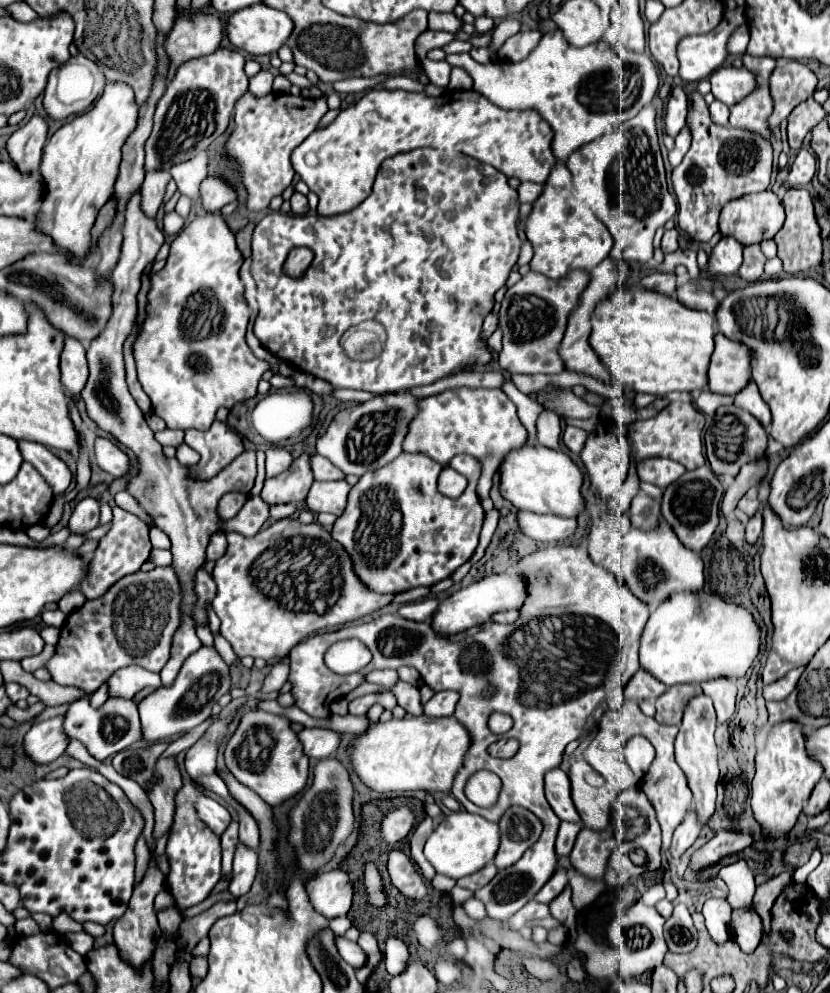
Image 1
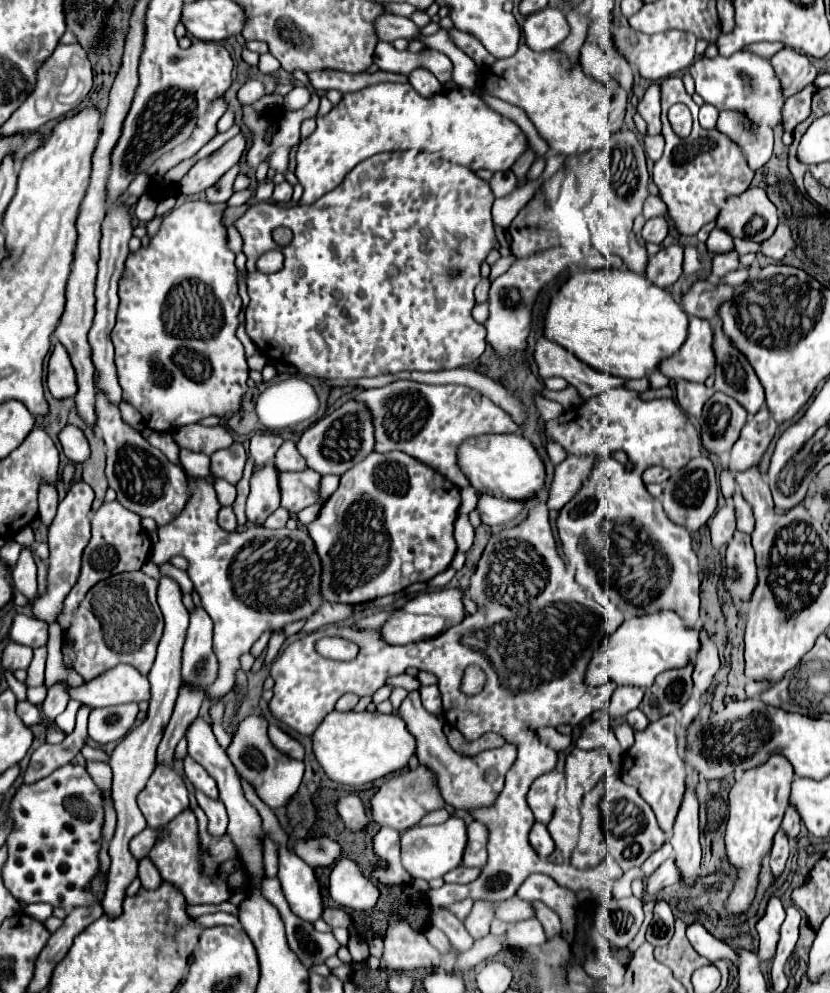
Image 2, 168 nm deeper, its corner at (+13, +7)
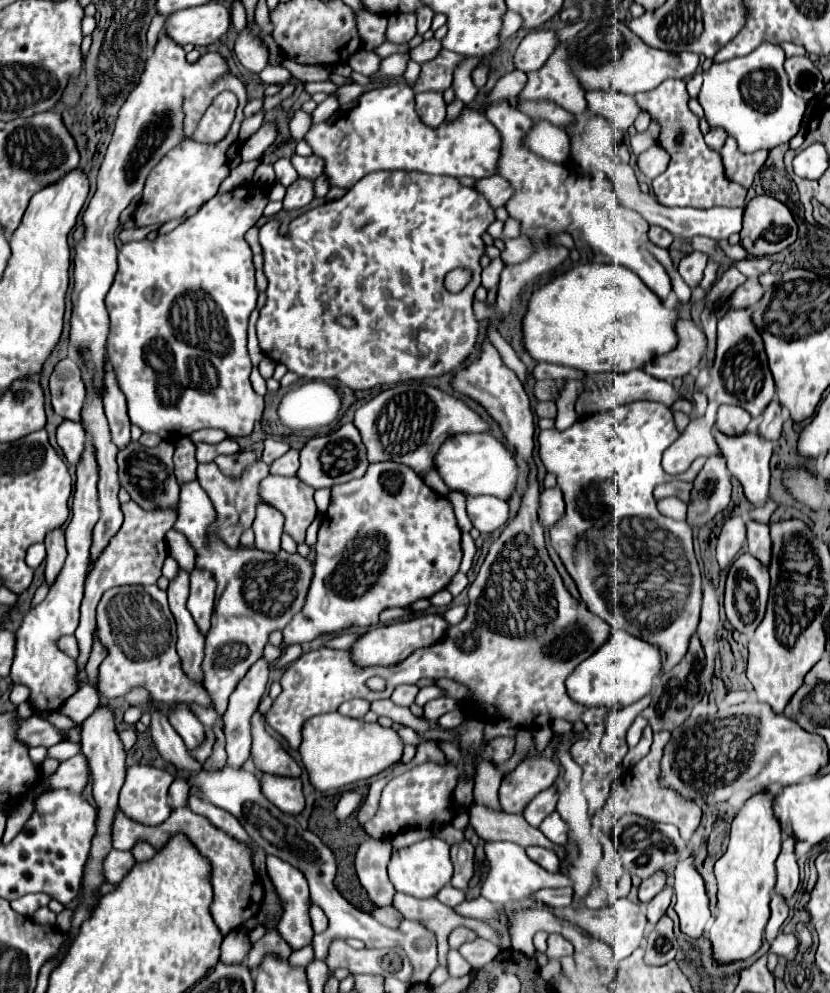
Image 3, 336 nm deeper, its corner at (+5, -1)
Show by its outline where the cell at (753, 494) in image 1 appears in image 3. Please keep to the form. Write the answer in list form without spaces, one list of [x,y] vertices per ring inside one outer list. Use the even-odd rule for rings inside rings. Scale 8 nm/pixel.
[[[747,520],[747,550],[751,556],[755,556],[759,562],[763,562],[763,566],[769,566],[769,562],[771,562],[771,536],[769,536],[767,524]]]

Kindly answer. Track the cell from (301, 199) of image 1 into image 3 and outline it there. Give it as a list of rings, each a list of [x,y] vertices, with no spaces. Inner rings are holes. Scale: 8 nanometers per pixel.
[[[295,180],[287,188],[287,196],[283,200],[285,210],[299,210],[305,208],[313,200],[313,180]]]

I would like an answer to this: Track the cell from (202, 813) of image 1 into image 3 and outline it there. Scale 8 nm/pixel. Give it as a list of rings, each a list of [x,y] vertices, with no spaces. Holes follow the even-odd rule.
[[[129,766],[119,794],[119,808],[133,820],[155,826],[171,816],[169,786],[173,776],[153,766]]]

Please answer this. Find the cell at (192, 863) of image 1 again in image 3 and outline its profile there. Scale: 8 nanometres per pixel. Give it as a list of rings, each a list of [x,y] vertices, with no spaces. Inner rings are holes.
[[[111,850],[107,860],[103,860],[103,880],[107,884],[115,884],[121,880],[135,864],[135,858],[131,852],[121,852],[121,850]]]

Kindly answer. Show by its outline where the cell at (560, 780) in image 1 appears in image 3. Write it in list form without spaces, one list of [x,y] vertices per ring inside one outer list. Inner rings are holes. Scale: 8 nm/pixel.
[[[547,788],[543,792],[539,792],[529,804],[527,810],[523,810],[523,818],[531,824],[531,826],[539,826],[543,822],[545,816],[549,816],[555,810],[555,804],[559,800],[559,794],[555,788]]]

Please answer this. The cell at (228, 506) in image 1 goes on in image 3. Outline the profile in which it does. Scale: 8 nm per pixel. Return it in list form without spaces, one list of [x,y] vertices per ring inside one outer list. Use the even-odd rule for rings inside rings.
[[[255,460],[255,464],[251,464],[251,468],[245,468],[243,476],[239,478],[231,478],[225,476],[215,462],[209,464],[199,464],[197,468],[197,482],[203,486],[203,490],[207,492],[213,508],[215,508],[215,522],[213,522],[213,532],[217,534],[217,538],[221,538],[229,548],[239,548],[239,538],[241,534],[251,528],[253,520],[255,520],[255,506],[257,506],[257,492],[259,492],[259,482],[269,476],[269,465],[263,460]]]

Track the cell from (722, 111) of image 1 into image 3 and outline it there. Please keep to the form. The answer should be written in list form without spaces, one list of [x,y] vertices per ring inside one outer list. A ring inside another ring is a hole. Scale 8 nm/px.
[[[711,128],[709,134],[705,134],[705,142],[707,142],[707,146],[713,148],[713,150],[717,150],[717,152],[723,148],[725,140],[727,140],[727,134],[721,132],[721,128]]]

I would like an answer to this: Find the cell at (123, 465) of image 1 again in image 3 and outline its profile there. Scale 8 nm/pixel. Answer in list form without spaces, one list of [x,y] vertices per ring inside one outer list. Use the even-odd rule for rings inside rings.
[[[63,420],[57,426],[57,444],[71,464],[77,464],[85,450],[85,428],[81,422]]]

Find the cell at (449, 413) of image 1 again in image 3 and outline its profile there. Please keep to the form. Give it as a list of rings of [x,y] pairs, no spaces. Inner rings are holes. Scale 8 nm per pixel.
[[[401,382],[401,384],[395,384],[395,386],[379,392],[375,398],[371,398],[367,404],[363,404],[355,412],[353,424],[355,424],[355,428],[359,428],[363,444],[367,448],[369,462],[393,460],[393,462],[413,468],[417,474],[433,468],[433,456],[439,450],[439,446],[445,442],[445,438],[459,434],[459,432],[485,432],[487,430],[487,424],[481,420],[481,416],[475,414],[465,402],[461,402],[459,398],[445,394],[433,386],[421,384],[421,382]]]

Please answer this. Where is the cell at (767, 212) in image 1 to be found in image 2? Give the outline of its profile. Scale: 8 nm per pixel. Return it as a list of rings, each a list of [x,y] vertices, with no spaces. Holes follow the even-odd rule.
[[[747,188],[739,196],[729,196],[717,216],[717,228],[731,234],[733,238],[751,238],[755,242],[763,242],[769,238],[779,224],[777,208],[767,198],[763,188]],[[753,216],[763,220],[763,228],[753,230],[749,222]]]

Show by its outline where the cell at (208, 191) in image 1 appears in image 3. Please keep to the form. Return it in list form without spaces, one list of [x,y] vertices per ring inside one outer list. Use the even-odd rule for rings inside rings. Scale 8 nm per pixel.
[[[263,122],[261,128],[243,142],[241,146],[241,158],[243,160],[257,160],[263,156],[263,152],[275,142],[277,138],[277,122]]]

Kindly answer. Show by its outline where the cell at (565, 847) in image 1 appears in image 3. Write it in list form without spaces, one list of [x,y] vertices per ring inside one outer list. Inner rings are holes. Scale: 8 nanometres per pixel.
[[[531,846],[531,848],[527,848],[527,856],[533,862],[537,862],[541,868],[545,868],[547,872],[559,872],[559,858],[551,850],[545,850],[545,848],[539,848],[539,846]]]

